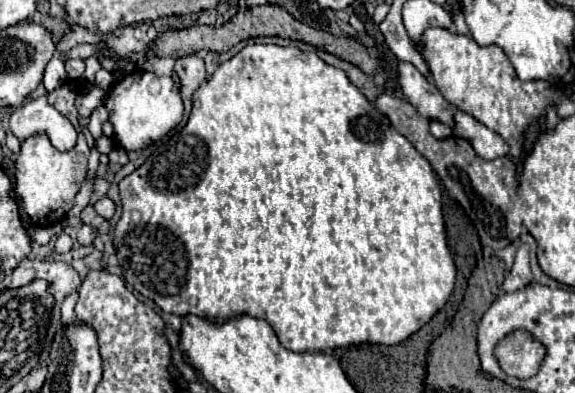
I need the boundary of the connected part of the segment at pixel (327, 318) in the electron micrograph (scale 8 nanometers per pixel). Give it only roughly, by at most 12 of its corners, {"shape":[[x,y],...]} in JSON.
{"shape":[[248,44],[118,186],[122,276],[292,352],[456,268],[430,162]]}

